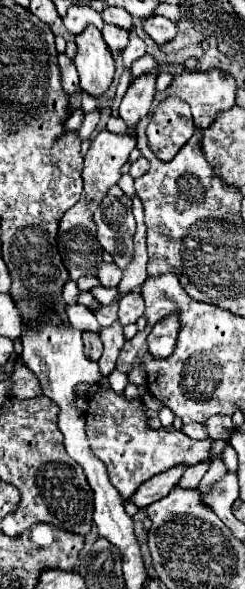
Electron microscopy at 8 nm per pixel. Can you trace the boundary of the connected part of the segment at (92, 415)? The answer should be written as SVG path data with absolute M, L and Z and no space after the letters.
M99 387L89 399L89 409L85 413L85 431L91 445L91 451L105 463L111 483L129 499L147 479L155 473L167 471L173 465L187 463L195 465L199 461L209 459L211 439L197 441L177 431L175 427L153 429L149 427L149 417L145 413L145 405L141 399L127 399L125 393L115 393L111 387Z

